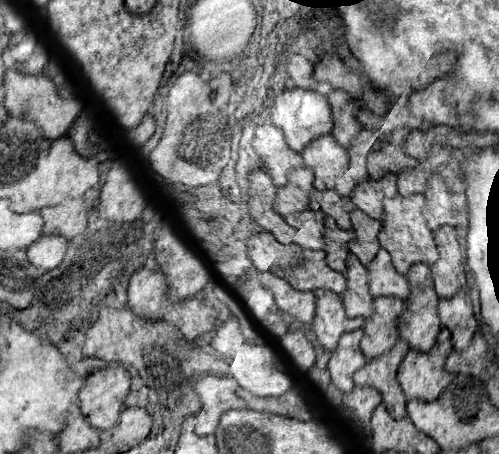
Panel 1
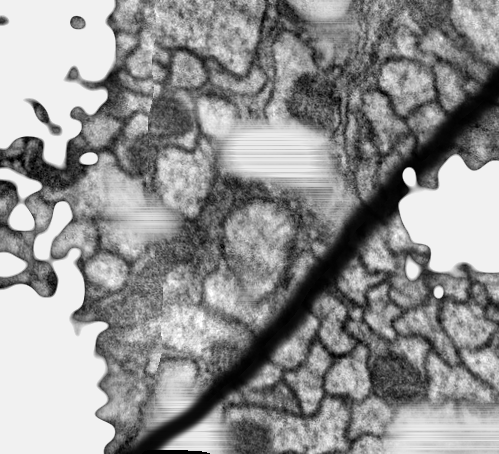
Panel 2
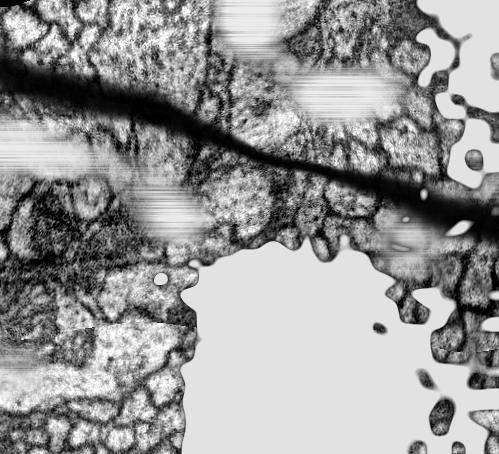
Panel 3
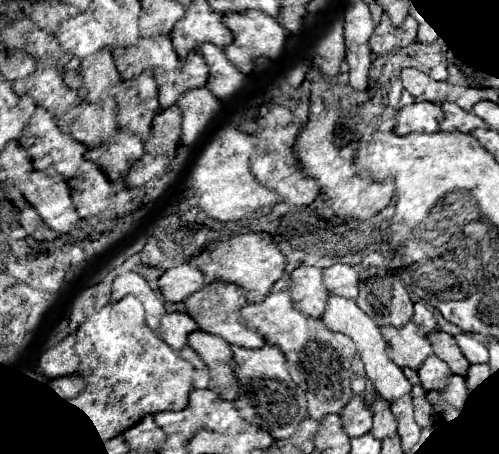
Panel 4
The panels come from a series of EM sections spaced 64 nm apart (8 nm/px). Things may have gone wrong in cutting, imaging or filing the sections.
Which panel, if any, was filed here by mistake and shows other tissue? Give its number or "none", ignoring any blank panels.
none

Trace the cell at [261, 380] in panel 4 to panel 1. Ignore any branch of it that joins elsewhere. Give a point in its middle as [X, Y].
[35, 98]

